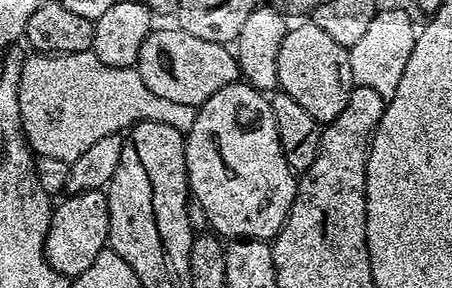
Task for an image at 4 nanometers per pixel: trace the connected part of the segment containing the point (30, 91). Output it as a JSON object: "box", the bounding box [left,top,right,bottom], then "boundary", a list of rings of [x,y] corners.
{"box":[18,50,190,161],"boundary":[[[91,50],[54,56],[47,52],[29,55],[22,65],[18,110],[22,114],[24,138],[36,156],[62,158],[66,161],[82,158],[89,146],[101,138],[114,136],[131,129],[140,120],[166,122],[166,126],[184,130],[190,124],[190,108],[186,105],[171,104],[169,99],[158,98],[146,88],[135,68],[115,68],[98,62]]]}

